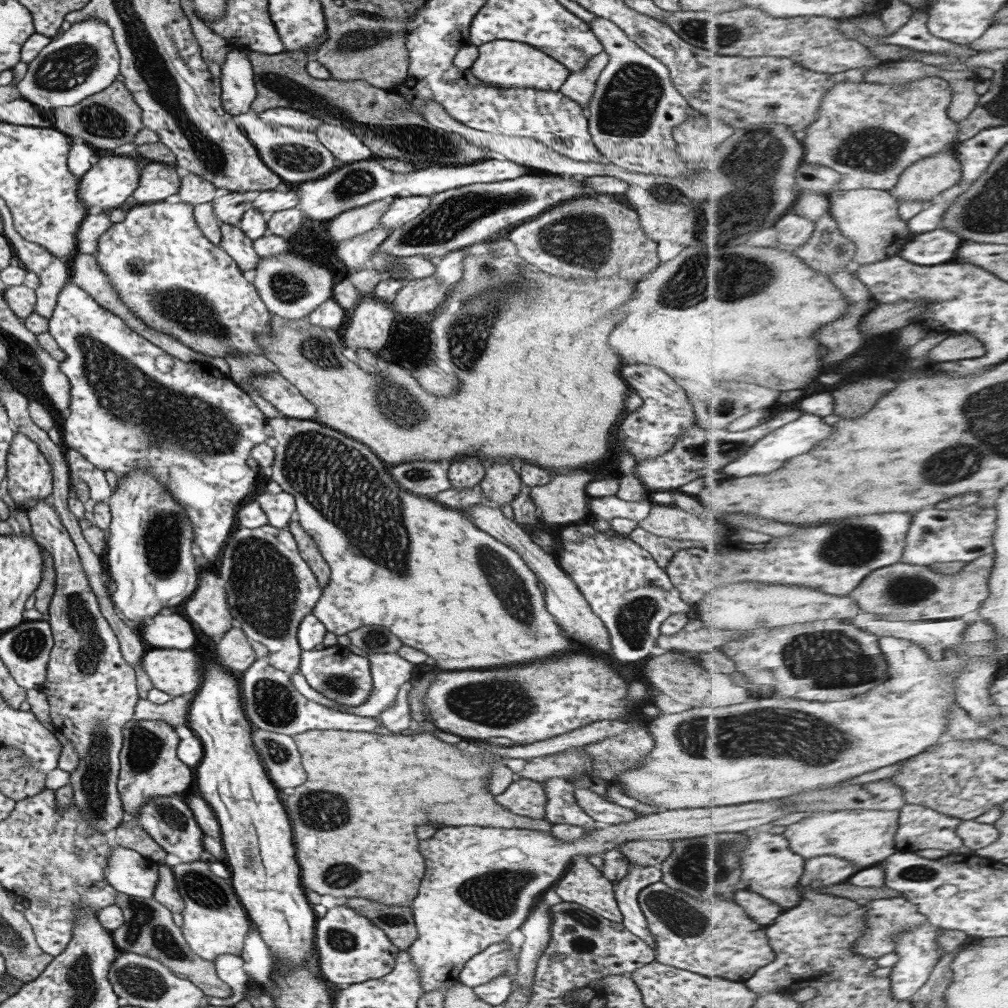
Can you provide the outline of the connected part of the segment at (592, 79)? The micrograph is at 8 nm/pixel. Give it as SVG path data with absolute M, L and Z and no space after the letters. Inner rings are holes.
M606 52L594 54L587 59L582 69L570 72L567 78L561 83L559 92L576 102L582 108L582 115L587 118L588 110L586 105L593 94L597 77L607 64Z

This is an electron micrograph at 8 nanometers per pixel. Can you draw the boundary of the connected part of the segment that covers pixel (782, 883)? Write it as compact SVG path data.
M766 831L748 837L750 842L742 852L743 882L748 884L753 892L779 904L784 910L796 908L802 901L799 886L807 859L791 850L790 842L783 833L775 835Z

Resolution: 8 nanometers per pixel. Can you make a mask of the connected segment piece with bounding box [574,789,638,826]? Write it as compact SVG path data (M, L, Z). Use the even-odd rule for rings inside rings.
M574 789L574 797L578 807L600 826L621 824L638 817L634 810L617 806L589 789Z

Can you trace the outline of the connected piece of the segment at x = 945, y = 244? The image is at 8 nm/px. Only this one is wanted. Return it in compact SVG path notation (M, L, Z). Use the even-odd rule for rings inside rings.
M933 230L905 244L905 248L901 250L901 256L907 258L909 262L923 264L923 266L945 264L955 258L962 243L963 240L954 232Z

